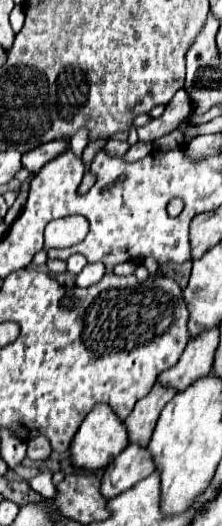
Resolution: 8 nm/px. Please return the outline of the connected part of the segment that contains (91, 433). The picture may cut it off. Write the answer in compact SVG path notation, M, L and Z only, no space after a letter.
M99 404L95 406L87 418L83 420L83 424L79 426L75 438L71 440L69 452L71 452L71 466L75 470L85 470L85 472L97 472L101 468L107 468L107 464L129 444L127 440L127 430L123 426L123 422L115 416L115 412L111 410L111 406L107 404Z

